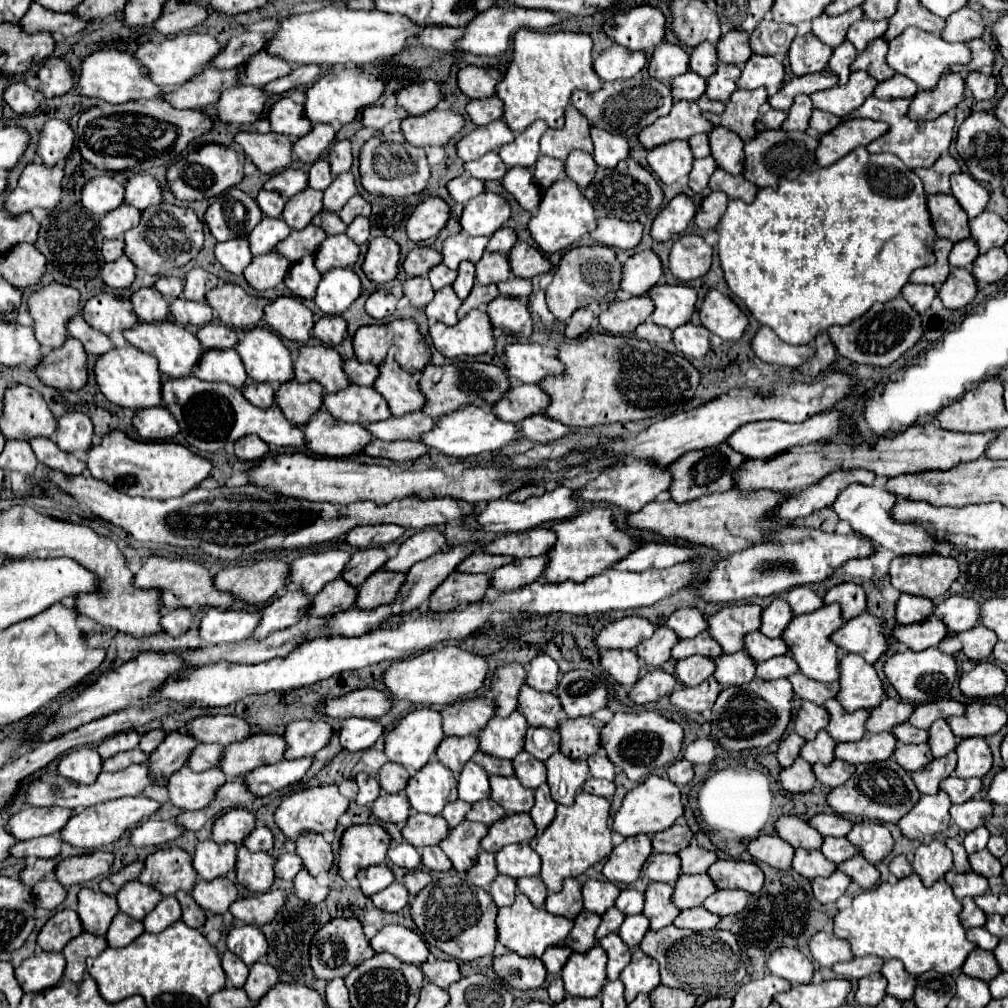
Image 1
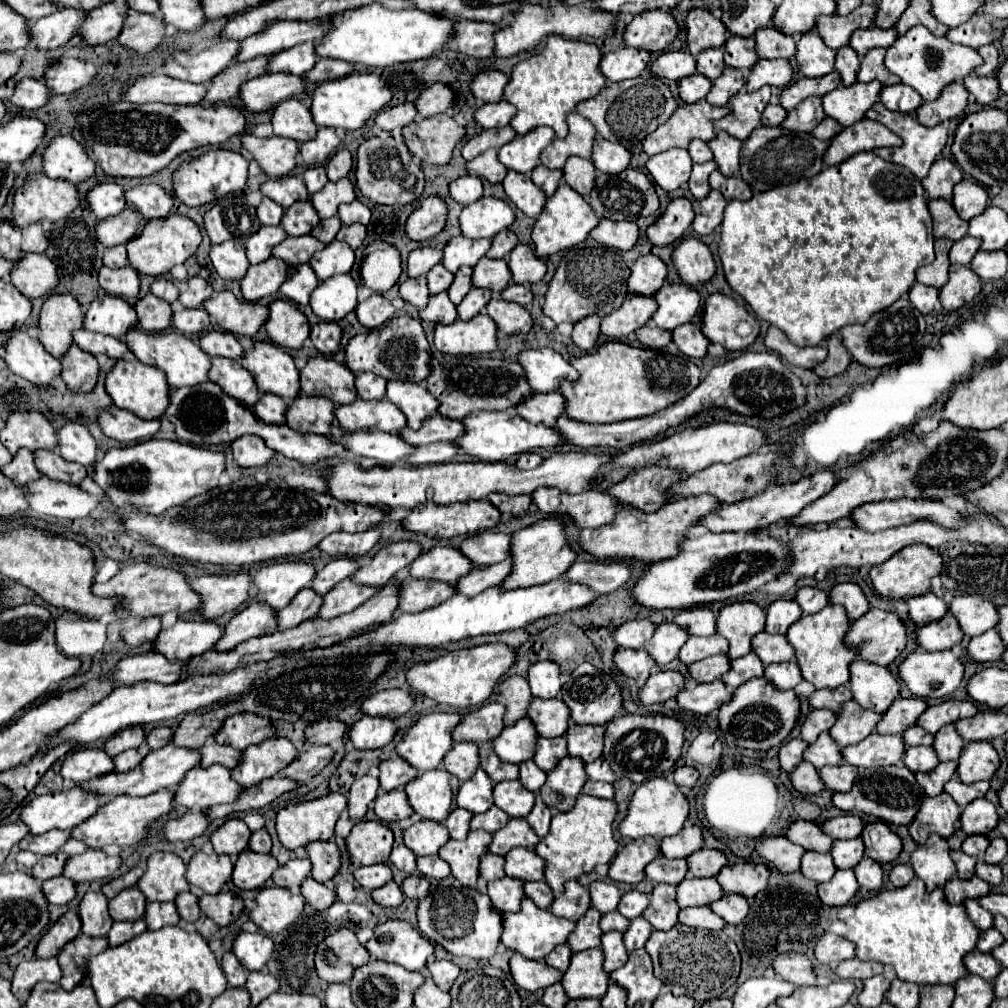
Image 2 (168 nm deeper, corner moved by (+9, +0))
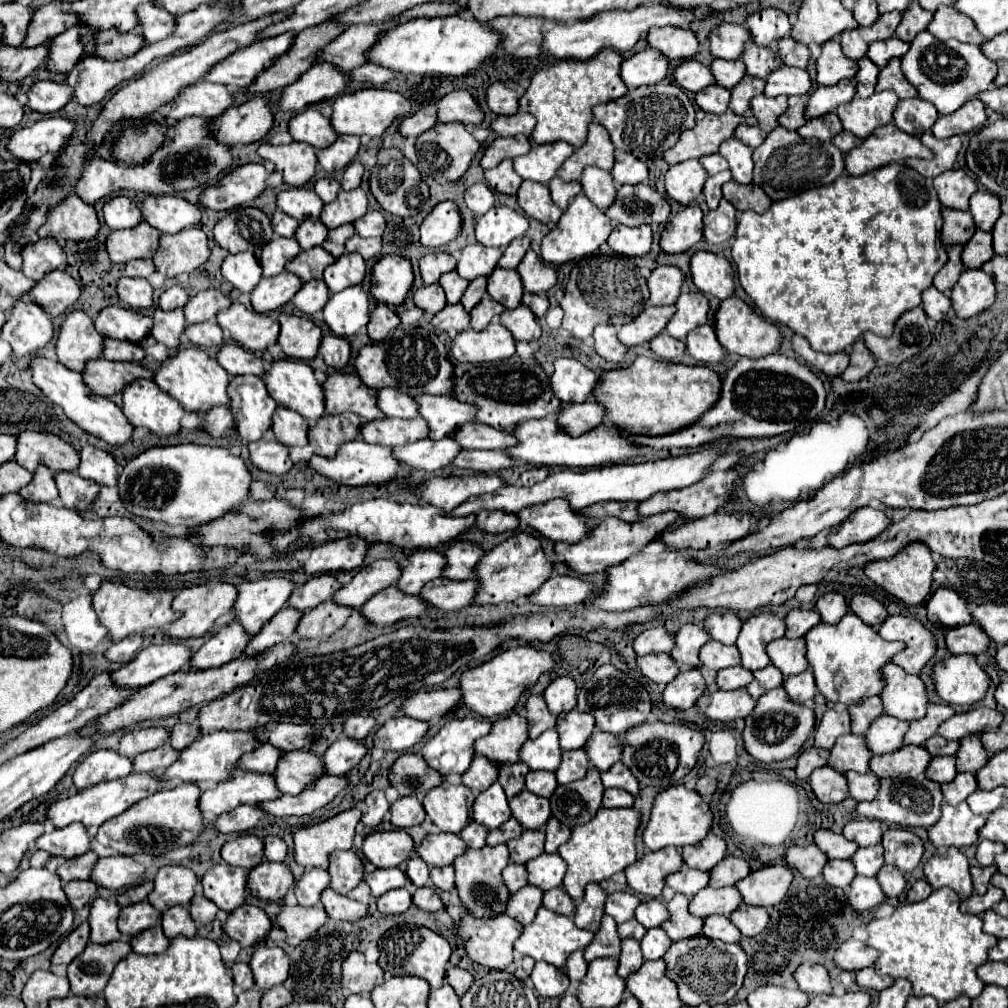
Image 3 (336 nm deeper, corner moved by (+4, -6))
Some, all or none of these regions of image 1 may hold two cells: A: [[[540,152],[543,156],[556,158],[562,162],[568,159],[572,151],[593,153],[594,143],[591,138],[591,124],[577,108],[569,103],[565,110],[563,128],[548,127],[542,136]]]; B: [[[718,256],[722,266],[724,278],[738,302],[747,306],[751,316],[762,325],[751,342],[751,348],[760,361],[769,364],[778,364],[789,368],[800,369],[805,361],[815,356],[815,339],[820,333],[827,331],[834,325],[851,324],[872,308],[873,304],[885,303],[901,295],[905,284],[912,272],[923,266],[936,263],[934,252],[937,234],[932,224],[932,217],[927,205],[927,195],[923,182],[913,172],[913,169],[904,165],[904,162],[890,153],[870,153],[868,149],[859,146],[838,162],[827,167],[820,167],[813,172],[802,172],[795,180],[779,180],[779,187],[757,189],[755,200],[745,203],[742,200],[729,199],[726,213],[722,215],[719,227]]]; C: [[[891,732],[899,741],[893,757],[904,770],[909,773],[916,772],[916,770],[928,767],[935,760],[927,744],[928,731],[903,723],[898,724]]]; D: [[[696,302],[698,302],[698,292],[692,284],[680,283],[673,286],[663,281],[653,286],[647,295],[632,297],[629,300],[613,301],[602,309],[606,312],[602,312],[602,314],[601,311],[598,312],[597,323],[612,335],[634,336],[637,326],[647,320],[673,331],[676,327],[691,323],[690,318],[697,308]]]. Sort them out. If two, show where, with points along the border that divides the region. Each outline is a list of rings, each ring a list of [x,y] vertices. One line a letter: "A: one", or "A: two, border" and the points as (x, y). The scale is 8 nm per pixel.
A: one
B: two, border (762, 325), (771, 327), (777, 335), (788, 343), (813, 344)
C: two, border (899, 743), (913, 743), (926, 743)
D: two, border (648, 295), (654, 304), (653, 311), (648, 317), (649, 319)

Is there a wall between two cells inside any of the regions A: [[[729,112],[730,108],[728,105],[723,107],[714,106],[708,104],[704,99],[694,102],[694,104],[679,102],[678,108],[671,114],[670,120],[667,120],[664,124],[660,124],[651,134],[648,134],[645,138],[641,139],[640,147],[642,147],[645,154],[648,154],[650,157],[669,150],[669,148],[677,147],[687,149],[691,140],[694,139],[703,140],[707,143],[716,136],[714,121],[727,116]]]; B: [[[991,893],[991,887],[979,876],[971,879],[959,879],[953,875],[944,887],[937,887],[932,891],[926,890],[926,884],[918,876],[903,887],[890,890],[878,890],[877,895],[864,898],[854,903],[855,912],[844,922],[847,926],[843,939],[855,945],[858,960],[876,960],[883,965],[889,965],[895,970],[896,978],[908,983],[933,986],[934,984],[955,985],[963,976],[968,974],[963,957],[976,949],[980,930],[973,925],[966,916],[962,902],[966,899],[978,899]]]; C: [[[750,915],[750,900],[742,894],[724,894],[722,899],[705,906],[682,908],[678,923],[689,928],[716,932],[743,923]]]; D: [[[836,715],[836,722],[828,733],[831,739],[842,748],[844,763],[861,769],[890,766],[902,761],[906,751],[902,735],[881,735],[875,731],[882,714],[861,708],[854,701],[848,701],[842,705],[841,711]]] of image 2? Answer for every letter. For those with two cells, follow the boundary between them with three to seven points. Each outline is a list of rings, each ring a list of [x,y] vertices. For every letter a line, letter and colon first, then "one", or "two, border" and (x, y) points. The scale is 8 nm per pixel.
A: one
B: two, border (942, 887), (941, 889), (948, 901), (953, 904), (961, 904)
C: two, border (708, 904), (708, 907), (727, 926)
D: two, border (874, 731), (857, 743), (852, 743), (842, 749)

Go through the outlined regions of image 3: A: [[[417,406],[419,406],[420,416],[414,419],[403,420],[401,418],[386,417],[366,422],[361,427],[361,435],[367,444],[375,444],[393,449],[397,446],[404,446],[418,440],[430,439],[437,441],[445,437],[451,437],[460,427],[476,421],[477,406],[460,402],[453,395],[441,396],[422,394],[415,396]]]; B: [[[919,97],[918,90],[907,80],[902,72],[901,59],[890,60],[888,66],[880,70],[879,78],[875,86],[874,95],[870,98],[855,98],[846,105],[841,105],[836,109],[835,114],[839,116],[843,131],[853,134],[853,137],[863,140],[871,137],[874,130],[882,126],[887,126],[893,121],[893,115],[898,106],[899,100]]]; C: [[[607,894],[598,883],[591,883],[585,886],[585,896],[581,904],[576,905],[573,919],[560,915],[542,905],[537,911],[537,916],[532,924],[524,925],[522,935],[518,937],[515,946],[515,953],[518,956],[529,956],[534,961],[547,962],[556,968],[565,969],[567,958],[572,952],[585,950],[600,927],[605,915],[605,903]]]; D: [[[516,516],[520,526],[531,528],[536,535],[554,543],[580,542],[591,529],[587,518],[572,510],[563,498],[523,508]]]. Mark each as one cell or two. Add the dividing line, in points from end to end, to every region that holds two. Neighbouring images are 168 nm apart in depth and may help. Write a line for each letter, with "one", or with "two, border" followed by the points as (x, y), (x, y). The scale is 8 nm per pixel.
A: two, border (420, 417), (428, 425), (429, 436)
B: two, border (875, 93), (888, 89), (892, 90), (901, 99)
C: two, border (573, 919), (580, 928), (595, 932)
D: one

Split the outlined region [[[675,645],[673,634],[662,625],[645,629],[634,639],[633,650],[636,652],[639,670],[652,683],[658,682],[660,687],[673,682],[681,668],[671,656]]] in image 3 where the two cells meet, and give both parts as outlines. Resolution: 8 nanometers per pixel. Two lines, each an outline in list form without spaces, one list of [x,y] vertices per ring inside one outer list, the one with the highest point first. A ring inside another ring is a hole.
[[[662,625],[645,629],[634,639],[633,650],[638,657],[653,653],[671,653],[675,645],[673,634],[666,631]]]
[[[671,653],[647,654],[646,656],[638,657],[637,664],[648,682],[652,683],[652,680],[654,680],[654,682],[661,684],[660,687],[673,682],[676,675],[681,672],[681,668],[673,660]]]

